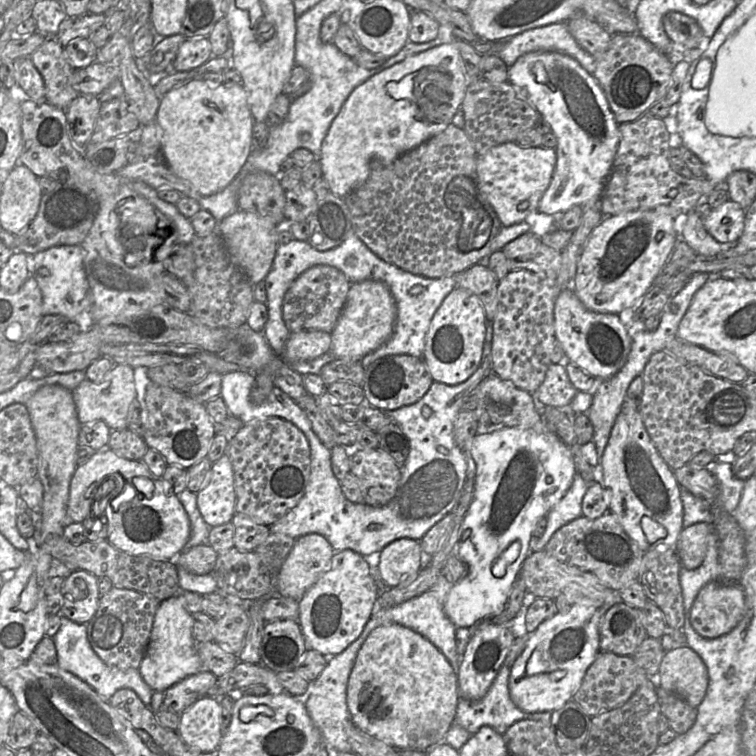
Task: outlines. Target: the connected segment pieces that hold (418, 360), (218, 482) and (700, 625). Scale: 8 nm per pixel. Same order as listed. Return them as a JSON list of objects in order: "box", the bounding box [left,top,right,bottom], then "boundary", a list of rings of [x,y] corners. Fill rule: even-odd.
[{"box":[362,354,433,411],"boundary":[[[398,354],[385,356],[370,364],[365,369],[362,388],[371,406],[387,411],[415,403],[425,395],[433,381],[422,357]]]},{"box":[196,454,236,527],"boundary":[[[226,454],[212,464],[204,486],[196,494],[198,509],[209,527],[232,521],[236,494],[233,468]]]},{"box":[690,581,745,639],"boundary":[[[712,581],[697,594],[690,622],[702,637],[713,639],[733,630],[745,612],[745,593],[738,582]]]}]

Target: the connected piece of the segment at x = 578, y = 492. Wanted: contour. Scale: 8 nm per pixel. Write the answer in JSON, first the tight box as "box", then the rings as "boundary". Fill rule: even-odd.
{"box":[531,473,588,552],"boundary":[[[576,473],[569,489],[548,512],[547,525],[543,535],[540,538],[532,539],[531,552],[544,550],[558,529],[582,516],[582,500],[588,486],[581,475]]]}

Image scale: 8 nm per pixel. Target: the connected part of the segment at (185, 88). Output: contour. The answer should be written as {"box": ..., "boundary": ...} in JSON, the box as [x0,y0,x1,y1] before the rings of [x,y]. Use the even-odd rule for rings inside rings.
{"box":[156,79,254,196],"boundary":[[[193,79],[174,88],[161,98],[156,124],[168,166],[178,177],[191,183],[202,196],[217,194],[226,188],[240,172],[253,150],[254,119],[247,102],[247,93],[241,83],[207,83]]]}

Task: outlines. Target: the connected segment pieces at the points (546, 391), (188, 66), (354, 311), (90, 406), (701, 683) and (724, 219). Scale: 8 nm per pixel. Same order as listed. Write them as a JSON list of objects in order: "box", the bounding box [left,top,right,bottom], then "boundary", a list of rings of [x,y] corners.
[{"box":[532,363,577,407],"boundary":[[[552,363],[542,384],[532,395],[545,406],[563,407],[571,403],[577,392],[569,380],[565,367],[560,363]]]},{"box":[171,37,212,72],"boundary":[[[209,37],[187,38],[181,44],[171,68],[176,72],[188,71],[204,65],[212,56]]]},{"box":[331,280,396,359],"boundary":[[[365,280],[351,283],[345,305],[331,332],[331,352],[336,358],[362,359],[391,337],[396,316],[395,300],[383,282]]]},{"box":[72,363,136,431],"boundary":[[[114,363],[102,381],[93,382],[85,379],[72,394],[81,425],[102,420],[112,431],[125,429],[128,425],[129,406],[136,399],[134,369],[127,364]]]},{"box":[655,644,708,708],"boundary":[[[686,644],[680,645],[665,651],[655,682],[697,708],[707,691],[708,671],[695,651]]]},{"box":[702,200,746,245],"boundary":[[[727,200],[712,208],[702,220],[705,229],[716,241],[722,245],[734,245],[742,235],[745,214],[746,210],[738,203]]]}]

